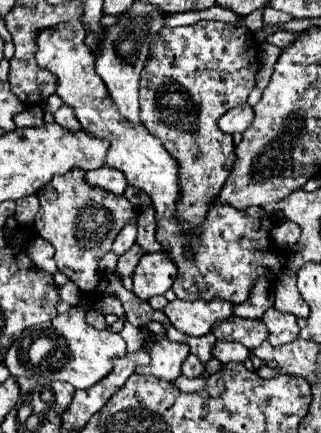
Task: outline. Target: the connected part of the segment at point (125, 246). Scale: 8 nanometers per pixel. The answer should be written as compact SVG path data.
M128 223L124 225L124 229L120 231L120 235L116 237L114 241L114 247L112 247L112 253L116 255L124 255L136 241L136 225L134 223Z

